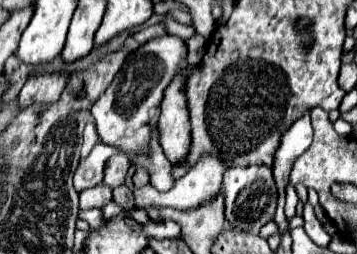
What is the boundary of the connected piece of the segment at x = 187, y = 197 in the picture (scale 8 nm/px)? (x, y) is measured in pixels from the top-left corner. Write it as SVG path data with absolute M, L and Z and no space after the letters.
M205 155L197 161L197 165L185 177L177 179L169 191L165 191L165 193L157 191L153 185L145 185L145 187L137 189L135 191L135 205L139 209L145 209L145 207L173 207L173 209L181 209L181 211L201 207L203 203L209 203L211 199L215 199L215 195L219 195L221 179L223 179L225 169L227 167L219 159L215 159L211 155Z

